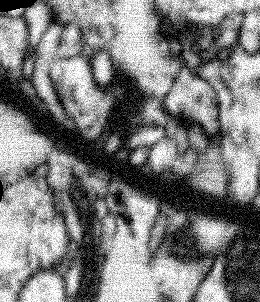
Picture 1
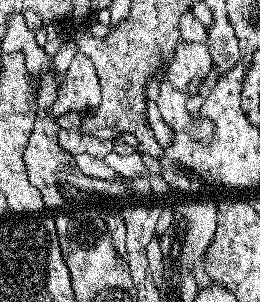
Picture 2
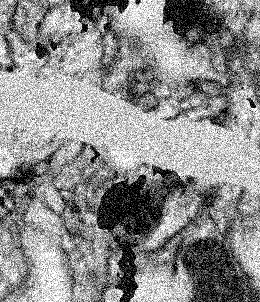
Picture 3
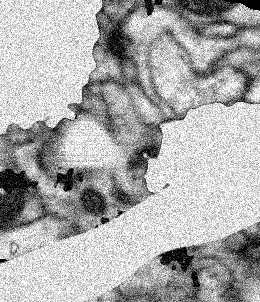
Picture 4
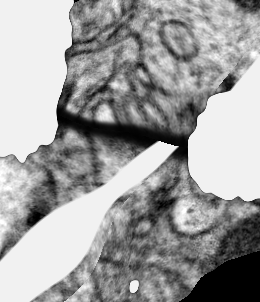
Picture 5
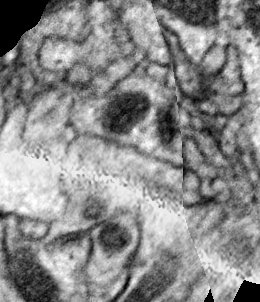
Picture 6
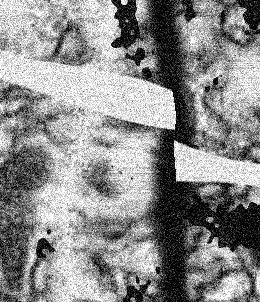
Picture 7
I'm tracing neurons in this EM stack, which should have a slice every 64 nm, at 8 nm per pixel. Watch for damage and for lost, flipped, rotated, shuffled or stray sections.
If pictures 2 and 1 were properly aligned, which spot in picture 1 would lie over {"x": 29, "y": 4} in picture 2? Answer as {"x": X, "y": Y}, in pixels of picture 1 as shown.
{"x": 235, "y": 11}

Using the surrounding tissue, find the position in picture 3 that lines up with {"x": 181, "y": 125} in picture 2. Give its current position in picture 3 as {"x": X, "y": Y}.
{"x": 82, "y": 65}

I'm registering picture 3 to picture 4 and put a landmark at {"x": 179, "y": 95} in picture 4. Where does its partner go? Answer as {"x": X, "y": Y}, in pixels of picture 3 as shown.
{"x": 70, "y": 70}

